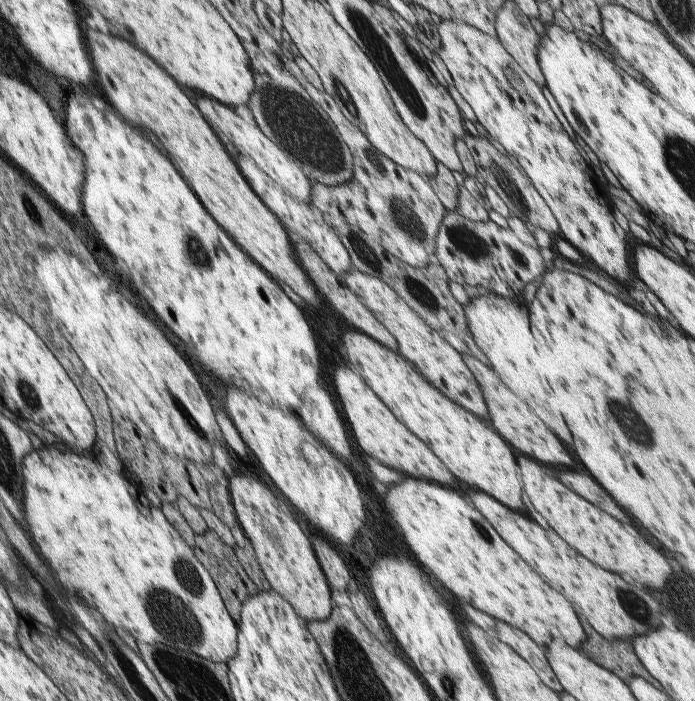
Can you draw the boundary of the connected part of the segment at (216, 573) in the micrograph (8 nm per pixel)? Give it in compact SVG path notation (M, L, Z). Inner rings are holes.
M205 532L195 536L197 558L207 568L209 576L213 578L219 590L219 596L223 598L223 604L227 606L227 612L237 624L241 616L243 600L249 596L255 596L257 588L243 572L241 564L233 556L233 550L225 546L219 538L213 538L213 534L215 532Z

